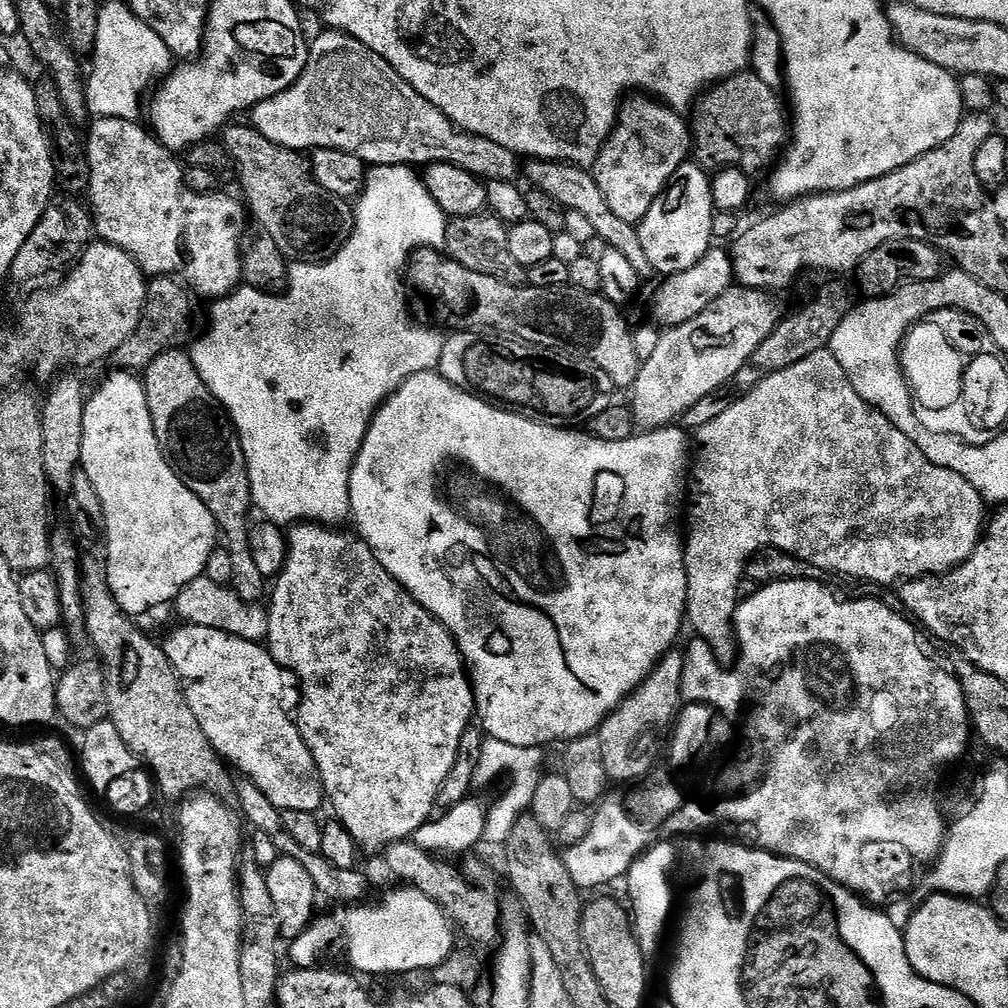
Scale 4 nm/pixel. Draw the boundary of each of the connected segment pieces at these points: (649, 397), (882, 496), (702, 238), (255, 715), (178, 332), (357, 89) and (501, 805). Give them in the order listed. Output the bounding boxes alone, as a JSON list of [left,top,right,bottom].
[[630,286,782,430],[684,350,986,653],[638,162,716,277],[162,624,326,813],[114,276,192,374],[250,30,522,182],[474,737,544,846]]

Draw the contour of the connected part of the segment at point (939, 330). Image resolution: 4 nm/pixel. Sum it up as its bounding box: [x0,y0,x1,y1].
[896,308,960,408]

